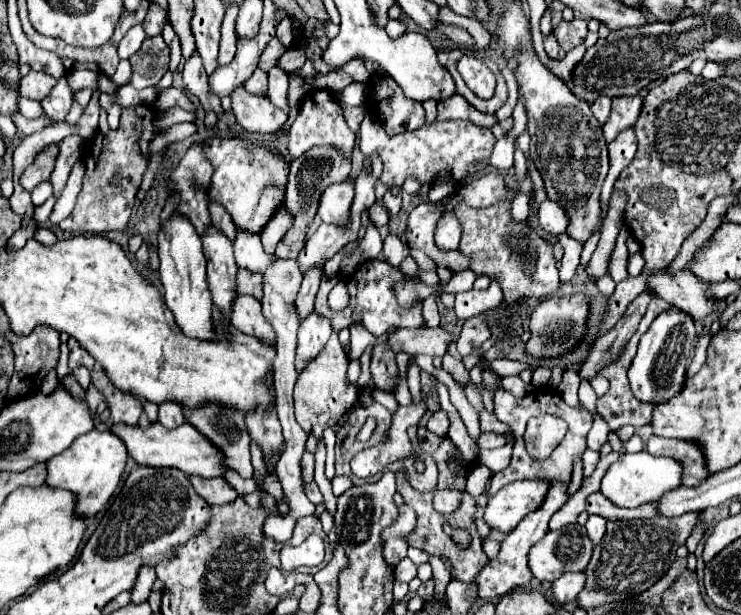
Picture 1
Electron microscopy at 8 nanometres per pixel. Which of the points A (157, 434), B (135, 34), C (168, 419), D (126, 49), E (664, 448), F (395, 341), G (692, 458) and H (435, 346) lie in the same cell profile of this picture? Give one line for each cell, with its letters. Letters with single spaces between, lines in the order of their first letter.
A
B D
C
E G
F H

